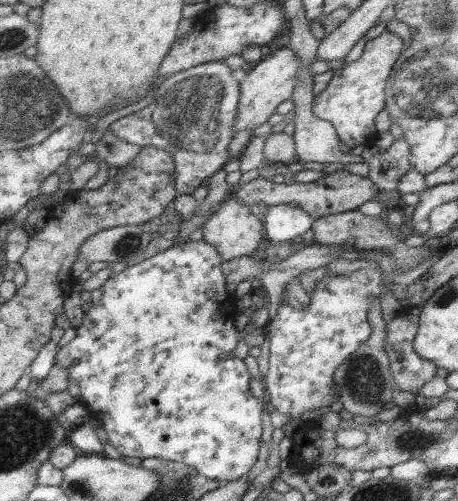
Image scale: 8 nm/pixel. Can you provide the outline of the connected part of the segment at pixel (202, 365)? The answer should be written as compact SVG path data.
M185 241L182 244L158 252L155 256L140 262L139 264L126 267L119 273L114 273L101 286L102 296L100 301L91 304L91 309L82 314L82 321L76 327L76 333L69 343L58 347L55 354L55 364L63 366L68 371L69 380L78 382L80 402L86 408L89 418L102 423L102 428L107 436L107 444L114 447L118 454L125 458L158 458L163 463L171 461L182 463L198 474L209 479L214 479L220 484L238 480L248 473L258 455L258 442L260 439L261 410L266 406L265 400L252 396L248 390L248 371L242 359L231 355L238 342L234 322L236 318L234 295L228 293L226 281L220 265L222 260L212 245L201 241Z

